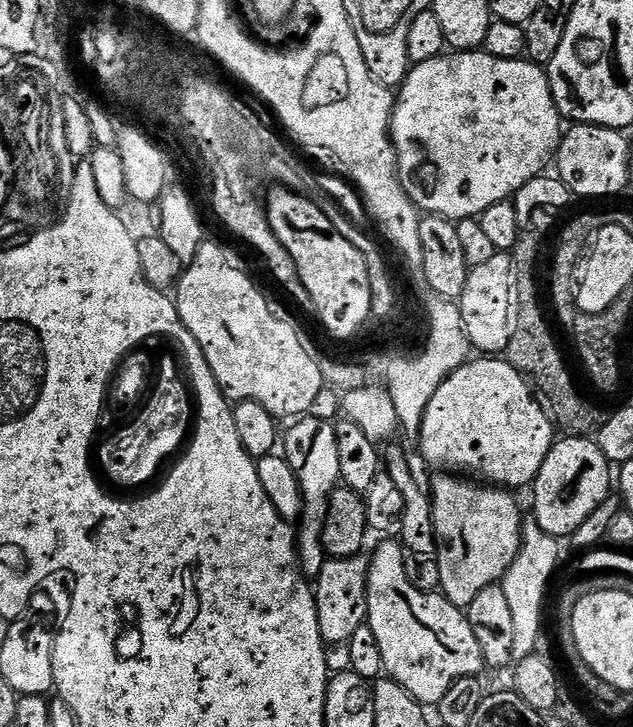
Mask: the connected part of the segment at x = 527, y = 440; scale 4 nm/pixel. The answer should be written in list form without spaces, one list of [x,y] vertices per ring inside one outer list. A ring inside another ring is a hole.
[[[469,359],[450,373],[426,406],[418,437],[420,452],[436,470],[467,474],[505,490],[527,489],[552,449],[553,417],[540,409],[529,381],[507,359],[478,359],[482,360]]]

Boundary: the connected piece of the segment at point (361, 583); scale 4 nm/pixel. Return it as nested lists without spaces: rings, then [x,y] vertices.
[[[367,555],[350,558],[325,559],[322,570],[314,577],[318,626],[325,645],[347,645],[354,630],[365,627],[368,619],[368,561]]]

